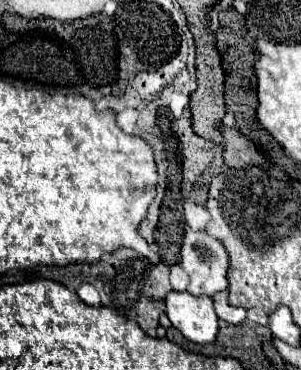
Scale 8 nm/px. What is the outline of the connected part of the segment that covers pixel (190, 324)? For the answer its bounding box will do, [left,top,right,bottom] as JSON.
[166,292,218,344]

